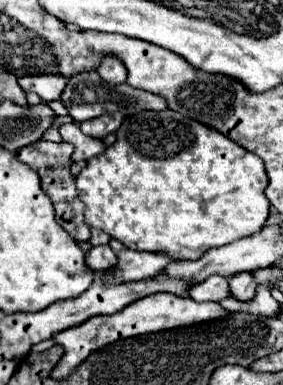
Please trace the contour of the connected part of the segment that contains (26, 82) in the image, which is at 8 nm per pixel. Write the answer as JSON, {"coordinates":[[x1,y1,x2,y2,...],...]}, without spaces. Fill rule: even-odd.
{"coordinates":[[50,73,50,75,40,75,40,77,20,77,18,83,24,91,32,91,42,101,50,103,50,101,60,99,60,93,68,85,68,79,66,77,56,77,56,75]]}

